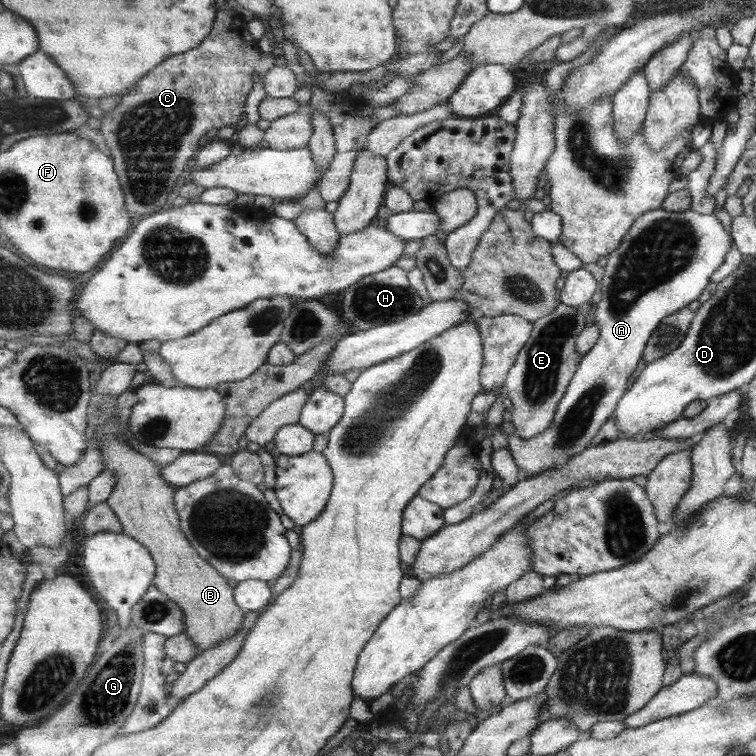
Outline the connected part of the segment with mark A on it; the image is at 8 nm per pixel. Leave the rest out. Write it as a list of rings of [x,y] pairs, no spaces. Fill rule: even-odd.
[[[658,208],[658,210],[650,210],[646,214],[642,214],[638,220],[634,221],[628,234],[625,234],[620,246],[614,249],[608,256],[606,266],[604,266],[604,276],[601,283],[602,299],[598,302],[594,309],[589,312],[590,320],[598,325],[600,334],[598,340],[594,343],[594,346],[581,357],[577,372],[574,373],[573,380],[570,381],[569,388],[566,389],[564,398],[561,399],[560,405],[557,407],[556,417],[553,419],[552,426],[542,434],[538,434],[537,437],[528,438],[527,440],[517,436],[515,433],[508,435],[508,448],[510,452],[514,454],[514,463],[517,468],[521,471],[523,478],[534,477],[535,475],[545,473],[548,470],[558,469],[567,466],[573,457],[577,457],[582,450],[591,446],[591,440],[598,434],[598,431],[602,428],[609,418],[613,416],[614,410],[616,409],[617,403],[620,398],[624,395],[624,391],[628,388],[630,376],[637,372],[643,365],[643,352],[650,336],[654,329],[660,324],[660,321],[666,316],[680,310],[680,308],[690,304],[693,300],[698,299],[700,294],[704,292],[706,286],[710,282],[710,276],[716,272],[716,269],[724,262],[726,253],[730,251],[732,244],[732,236],[722,226],[722,222],[718,220],[718,217],[714,213],[700,214],[694,212],[694,210],[684,211],[668,211],[664,208]]]

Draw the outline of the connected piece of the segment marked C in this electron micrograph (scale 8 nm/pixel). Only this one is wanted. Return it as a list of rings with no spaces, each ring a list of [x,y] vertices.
[[[225,1],[218,11],[214,32],[202,41],[201,46],[186,54],[176,54],[170,58],[170,62],[158,66],[152,74],[142,78],[133,90],[123,95],[122,102],[102,118],[100,130],[116,158],[127,203],[135,217],[147,217],[170,207],[172,192],[178,190],[181,182],[185,181],[186,166],[204,146],[208,132],[224,126],[233,126],[239,130],[243,125],[242,118],[247,114],[246,102],[254,90],[256,78],[265,78],[270,70],[282,63],[279,58],[264,51],[260,42],[261,39],[256,38],[250,30],[246,18],[230,2]]]

